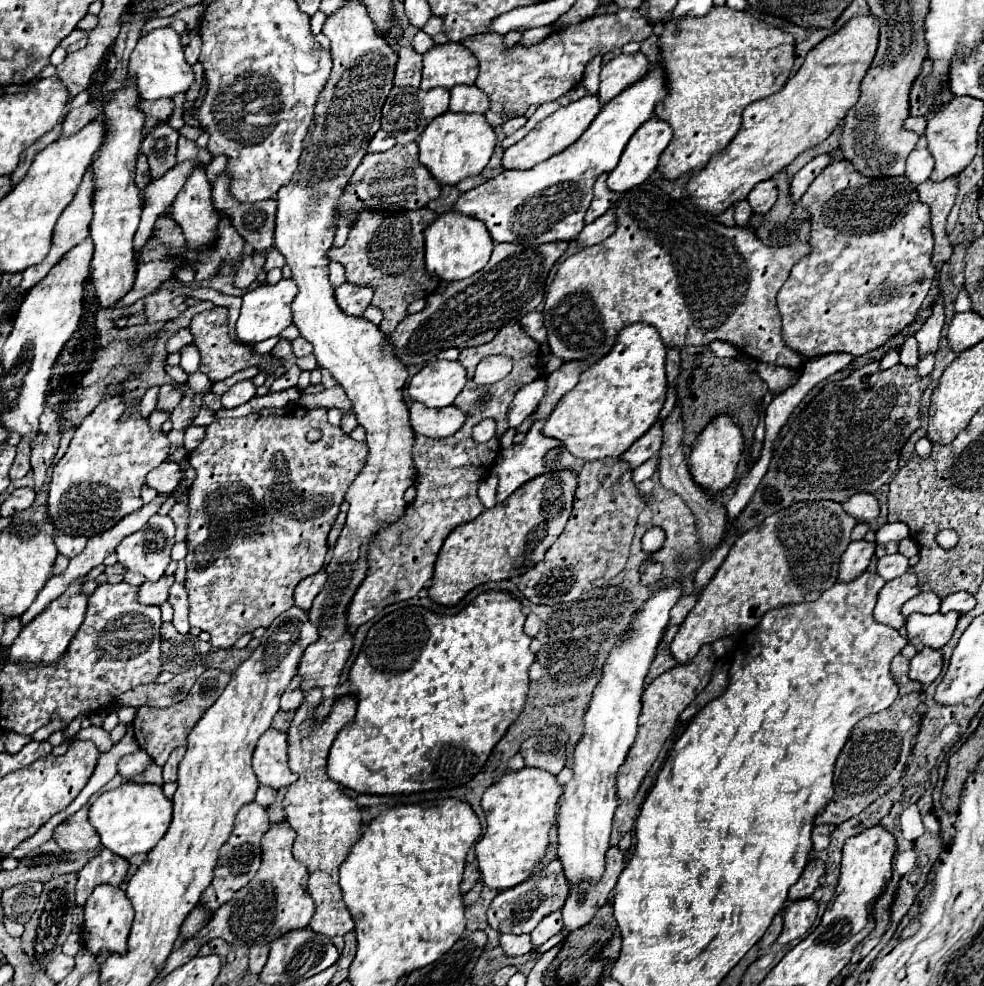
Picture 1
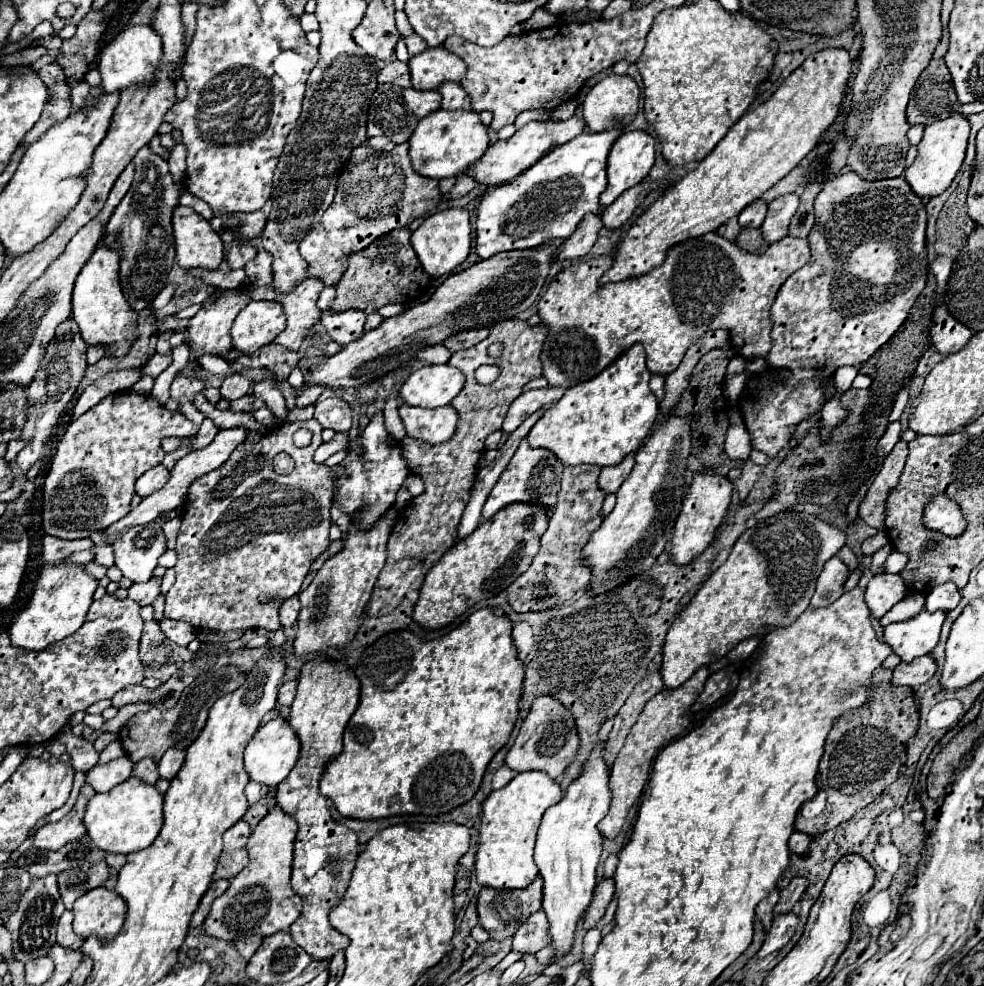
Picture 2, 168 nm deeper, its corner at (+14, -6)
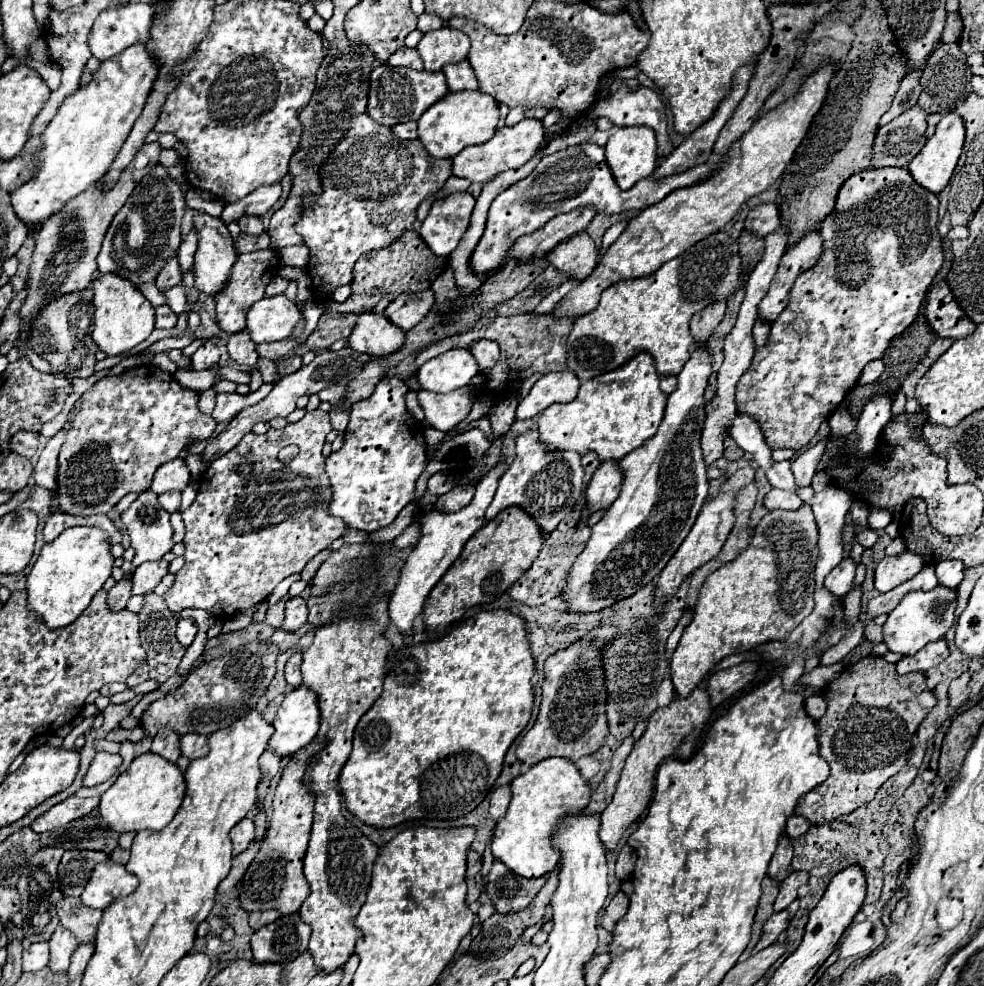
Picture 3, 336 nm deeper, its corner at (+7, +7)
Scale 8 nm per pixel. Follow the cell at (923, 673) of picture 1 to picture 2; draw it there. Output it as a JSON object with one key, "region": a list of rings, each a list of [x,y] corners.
{"region":[[[927,654],[927,656],[919,656],[911,662],[901,662],[895,670],[893,670],[893,684],[895,686],[921,686],[925,684],[937,670],[935,660]]]}

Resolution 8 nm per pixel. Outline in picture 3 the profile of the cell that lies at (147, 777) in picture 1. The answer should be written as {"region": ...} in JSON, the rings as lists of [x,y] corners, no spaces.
{"region":[[[160,729],[152,741],[150,751],[162,755],[168,761],[178,761],[178,757],[180,757],[180,735],[172,729]]]}

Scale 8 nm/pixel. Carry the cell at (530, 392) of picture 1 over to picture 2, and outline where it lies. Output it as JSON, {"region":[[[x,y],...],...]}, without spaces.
{"region":[[[547,386],[547,388],[527,390],[527,392],[519,394],[509,406],[509,412],[507,412],[505,422],[503,422],[503,430],[513,432],[529,414],[533,414],[535,410],[539,410],[543,406],[549,406],[549,404],[557,402],[563,396],[563,392],[565,392],[563,388]]]}

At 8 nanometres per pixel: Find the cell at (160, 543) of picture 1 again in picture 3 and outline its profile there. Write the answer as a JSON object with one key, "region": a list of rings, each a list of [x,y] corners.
{"region":[[[144,491],[124,513],[122,513],[122,523],[128,529],[128,535],[132,539],[132,549],[136,551],[136,557],[132,560],[132,570],[124,574],[123,578],[131,578],[134,570],[144,563],[144,561],[158,561],[162,559],[164,553],[172,549],[172,525],[170,525],[170,513],[160,507],[156,493]]]}

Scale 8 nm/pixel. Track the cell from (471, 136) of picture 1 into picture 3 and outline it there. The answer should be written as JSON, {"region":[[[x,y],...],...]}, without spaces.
{"region":[[[480,91],[448,93],[418,119],[418,139],[432,157],[436,159],[454,157],[464,147],[486,143],[496,131],[498,117],[500,117],[498,103],[488,93],[480,93]]]}

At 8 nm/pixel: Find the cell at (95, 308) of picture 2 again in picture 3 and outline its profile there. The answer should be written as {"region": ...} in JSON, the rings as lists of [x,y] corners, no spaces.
{"region":[[[114,273],[94,279],[94,307],[96,313],[92,339],[110,357],[128,353],[154,331],[154,307],[150,301],[130,281],[124,281]]]}

